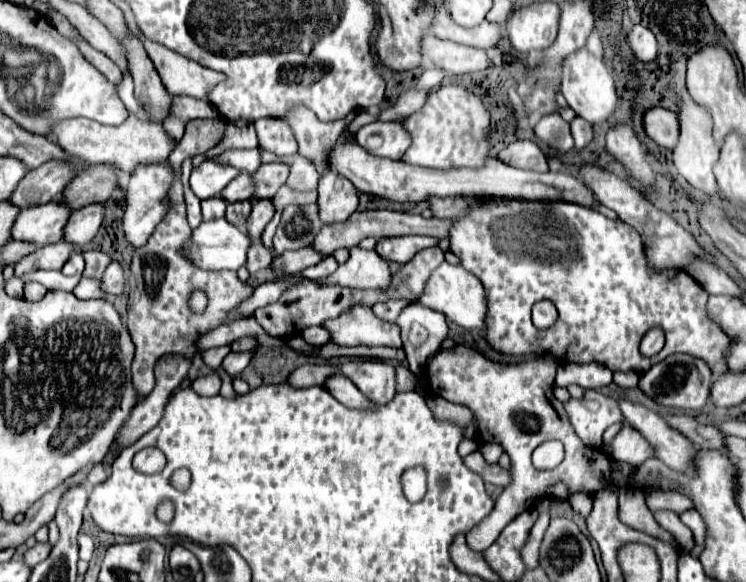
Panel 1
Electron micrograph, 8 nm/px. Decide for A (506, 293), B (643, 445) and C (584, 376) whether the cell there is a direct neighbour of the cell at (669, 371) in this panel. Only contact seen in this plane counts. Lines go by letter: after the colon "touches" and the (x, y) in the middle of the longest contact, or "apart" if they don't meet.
A: touches (683, 353)
B: apart
C: apart

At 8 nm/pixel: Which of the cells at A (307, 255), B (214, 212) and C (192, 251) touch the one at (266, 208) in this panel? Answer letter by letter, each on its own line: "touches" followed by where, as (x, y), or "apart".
A: apart
B: apart
C: touches (248, 235)

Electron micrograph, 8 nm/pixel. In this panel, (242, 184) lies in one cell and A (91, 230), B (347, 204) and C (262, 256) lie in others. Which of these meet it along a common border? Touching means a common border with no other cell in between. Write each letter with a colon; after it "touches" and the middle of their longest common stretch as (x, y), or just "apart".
A: apart
B: apart
C: apart

